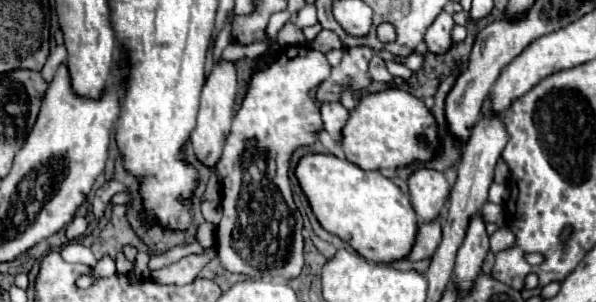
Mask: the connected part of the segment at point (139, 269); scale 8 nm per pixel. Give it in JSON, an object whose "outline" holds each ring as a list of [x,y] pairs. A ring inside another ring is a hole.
{"outline":[[[138,252],[136,266],[134,266],[134,270],[130,272],[130,276],[128,276],[132,282],[138,282],[138,280],[148,280],[148,276],[150,276],[148,260],[150,260],[150,254],[148,254],[148,252]]]}

